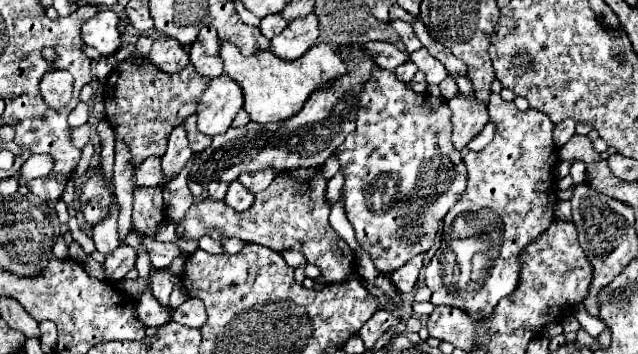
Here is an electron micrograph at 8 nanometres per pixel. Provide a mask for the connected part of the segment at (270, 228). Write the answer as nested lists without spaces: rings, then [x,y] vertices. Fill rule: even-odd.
[[[300,167],[296,171],[280,173],[266,191],[258,193],[252,207],[236,213],[224,201],[204,199],[186,211],[186,219],[178,225],[176,233],[184,239],[198,239],[208,235],[212,239],[238,237],[248,243],[270,247],[272,251],[300,251],[308,263],[322,271],[326,283],[344,283],[348,275],[356,273],[356,253],[348,243],[330,227],[330,201],[326,197],[328,179],[320,167]]]

